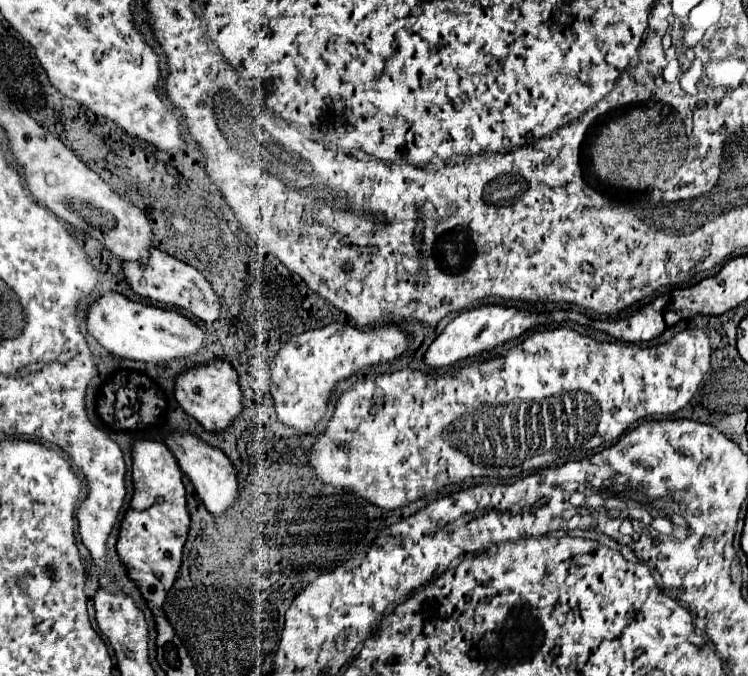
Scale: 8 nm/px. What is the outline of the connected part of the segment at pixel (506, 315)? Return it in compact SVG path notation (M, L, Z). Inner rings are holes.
M488 304L478 306L472 310L460 312L454 320L446 324L442 334L432 342L432 346L426 352L424 362L428 366L440 368L440 366L454 366L456 362L462 362L474 354L490 352L496 346L502 346L508 340L518 338L522 332L530 330L538 322L538 314L514 308L514 306L502 306L502 304Z

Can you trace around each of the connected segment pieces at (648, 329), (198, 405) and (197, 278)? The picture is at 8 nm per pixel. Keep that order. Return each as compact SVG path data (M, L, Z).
M658 296L650 304L642 306L628 318L618 320L594 320L594 328L602 330L614 338L624 342L648 342L660 336L666 328L664 324L664 306L668 304L668 296Z
M214 360L202 366L186 368L176 376L174 398L186 414L196 418L206 430L218 432L230 426L230 422L242 412L242 392L238 386L238 374L224 360Z
M150 248L150 256L148 262L122 262L122 272L126 276L126 282L130 284L132 292L158 302L158 304L170 304L182 310L192 312L196 318L204 320L204 322L214 322L220 314L220 302L218 296L214 294L210 282L192 266L172 258L170 254L158 250L158 248Z

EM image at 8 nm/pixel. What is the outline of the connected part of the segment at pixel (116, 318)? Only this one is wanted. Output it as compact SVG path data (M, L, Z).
M106 292L88 306L86 328L110 354L118 358L130 358L154 364L196 354L206 340L204 332L176 310L164 310L158 306L134 302L116 292Z

